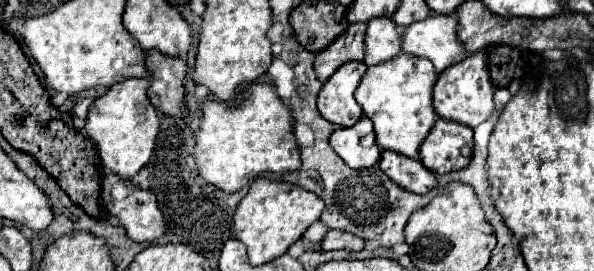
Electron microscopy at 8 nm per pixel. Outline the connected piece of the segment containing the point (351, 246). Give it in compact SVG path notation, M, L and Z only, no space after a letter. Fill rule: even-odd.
M329 230L321 246L323 250L341 250L341 248L343 250L363 250L365 240L355 234L343 232L343 230Z

